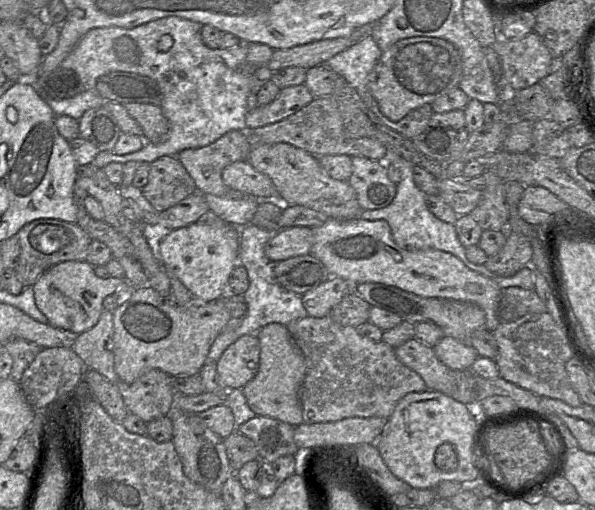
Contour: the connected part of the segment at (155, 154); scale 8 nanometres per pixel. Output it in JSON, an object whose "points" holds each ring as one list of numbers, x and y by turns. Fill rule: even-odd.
{"points":[[168,16,152,20,134,28,115,26,94,28,79,40,70,54,62,61,61,68,73,70,79,75,84,84,84,91,68,99,46,99,46,103,56,116,67,115,78,121,87,110,101,107,105,99,97,92,96,82,101,76,111,72,122,71,150,77,158,83,163,93,159,106,169,122,168,139,160,143,146,141,140,150,124,155,116,155,112,151,98,152,92,161,94,166,103,168,111,162,124,164,128,161,152,163,162,156,176,156,184,149,207,146,229,131,241,130,244,132,245,129,248,129,245,123,245,117,248,113,247,97,251,92,257,94,260,87,266,81,261,81,252,74,242,74,239,72,239,67,247,62,247,44,240,43,227,49,208,48,201,39,202,26,201,23,188,19],[163,35,169,35,173,40,173,44,167,51,160,51,158,49,158,42]]}

